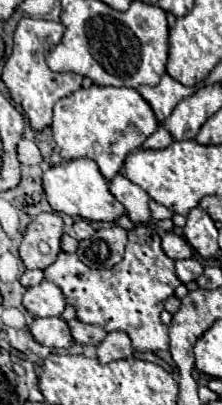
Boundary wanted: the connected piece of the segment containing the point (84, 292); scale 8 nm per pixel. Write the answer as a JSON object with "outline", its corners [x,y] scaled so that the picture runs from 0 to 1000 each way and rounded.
{"outline":[[[613,556],[586,565],[559,635],[495,664],[405,664],[342,625],[270,615],[252,644],[198,664],[198,689],[279,714],[297,748],[342,763],[342,783],[369,798],[441,802],[486,822],[577,822],[604,867],[703,872],[757,862],[757,807],[730,798],[721,773],[739,763],[739,743],[784,728],[811,694],[784,674],[784,644],[730,620],[712,565],[667,556]]]}

